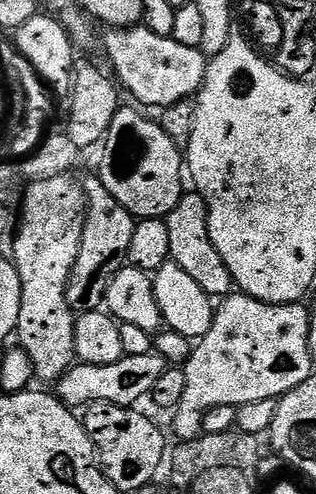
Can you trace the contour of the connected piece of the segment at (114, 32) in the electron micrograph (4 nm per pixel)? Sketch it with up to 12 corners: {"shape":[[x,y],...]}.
{"shape":[[141,24],[109,28],[108,69],[142,107],[201,89],[198,47]]}

